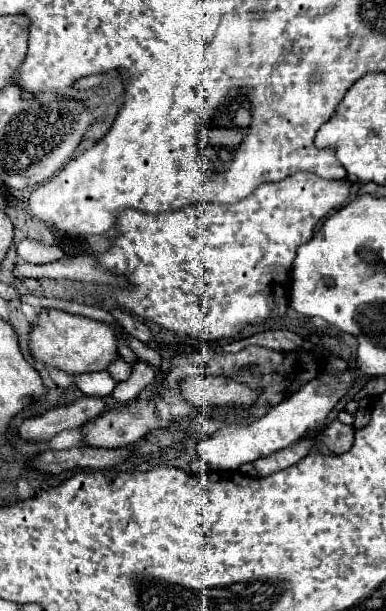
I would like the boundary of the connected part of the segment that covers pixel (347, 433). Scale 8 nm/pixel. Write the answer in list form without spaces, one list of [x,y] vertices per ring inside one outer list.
[[[332,420],[332,422],[328,422],[322,428],[318,440],[330,452],[342,454],[342,452],[348,452],[352,448],[352,444],[354,444],[354,432],[356,432],[354,426],[348,426],[348,424],[342,424],[338,420]]]

